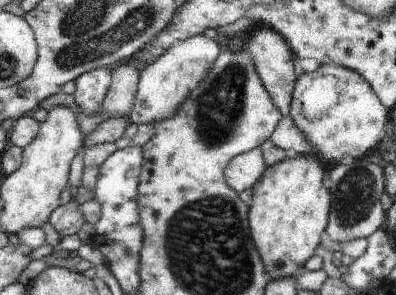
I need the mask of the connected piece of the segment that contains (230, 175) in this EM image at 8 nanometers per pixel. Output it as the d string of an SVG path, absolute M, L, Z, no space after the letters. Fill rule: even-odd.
M260 148L237 155L225 169L226 179L238 193L253 189L268 169Z

